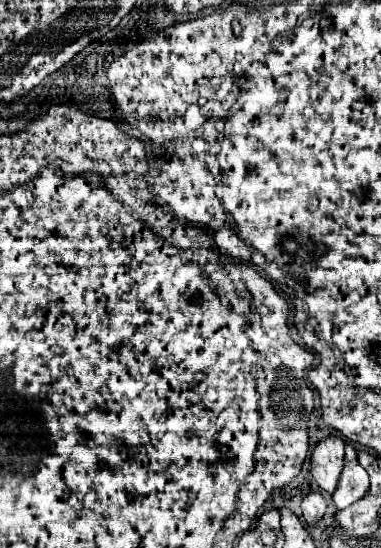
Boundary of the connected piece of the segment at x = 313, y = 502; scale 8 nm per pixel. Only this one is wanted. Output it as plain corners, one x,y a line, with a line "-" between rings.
309,493
309,495
305,495
301,509
303,509
303,521
307,525
317,525
325,515
327,503
321,493

